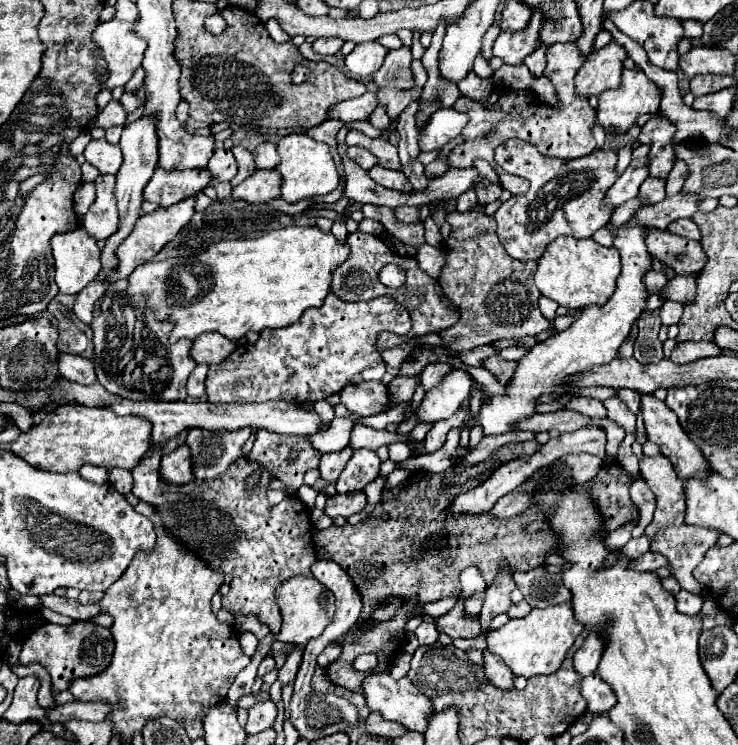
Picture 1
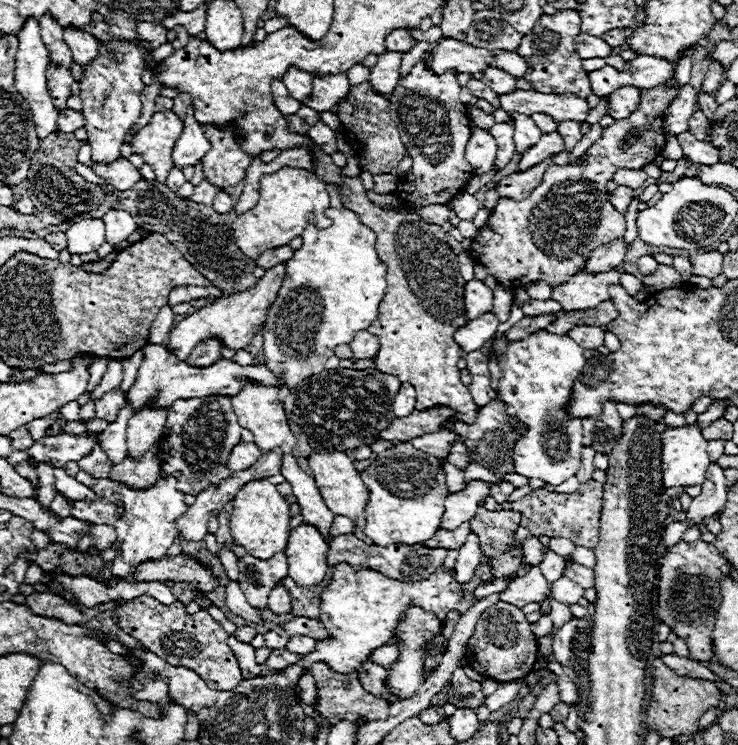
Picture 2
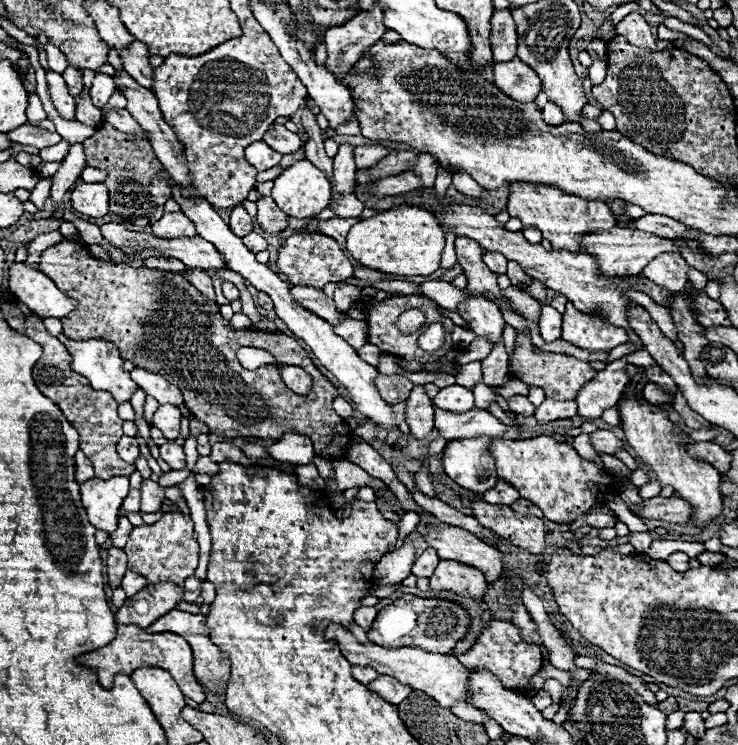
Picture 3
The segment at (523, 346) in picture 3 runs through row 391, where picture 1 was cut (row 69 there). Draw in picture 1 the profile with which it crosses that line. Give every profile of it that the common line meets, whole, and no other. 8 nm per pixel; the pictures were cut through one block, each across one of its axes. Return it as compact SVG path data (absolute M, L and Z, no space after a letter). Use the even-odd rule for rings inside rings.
M552 44L546 52L546 68L544 76L554 84L556 94L558 94L558 106L544 104L536 92L532 90L514 90L508 86L498 86L492 90L492 94L484 102L476 102L472 98L460 96L454 104L458 112L468 114L468 124L462 130L464 142L458 144L450 154L448 154L448 168L472 168L474 160L482 158L488 160L490 166L498 172L500 184L510 192L510 194L524 194L530 188L530 182L518 176L506 174L494 160L494 150L496 146L504 144L510 138L520 138L534 148L538 148L540 154L544 156L554 156L562 160L572 160L572 158L582 158L592 154L596 148L596 140L592 136L592 126L596 122L596 112L590 108L588 100L582 96L576 96L576 86L574 78L580 66L584 64L586 56L576 48L576 44Z

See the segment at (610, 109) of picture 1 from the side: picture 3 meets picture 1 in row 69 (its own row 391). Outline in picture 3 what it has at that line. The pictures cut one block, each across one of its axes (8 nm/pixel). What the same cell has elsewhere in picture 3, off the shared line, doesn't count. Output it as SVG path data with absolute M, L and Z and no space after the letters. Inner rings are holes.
M638 388L634 390L632 398L622 402L622 428L626 434L628 444L636 450L638 458L650 468L654 474L654 480L660 486L672 486L674 496L684 498L692 506L692 516L688 524L706 528L714 518L722 514L722 494L720 494L720 472L710 466L708 462L702 462L698 458L690 458L686 452L686 432L682 432L676 424L670 422L668 410L654 408L648 402L636 402Z

